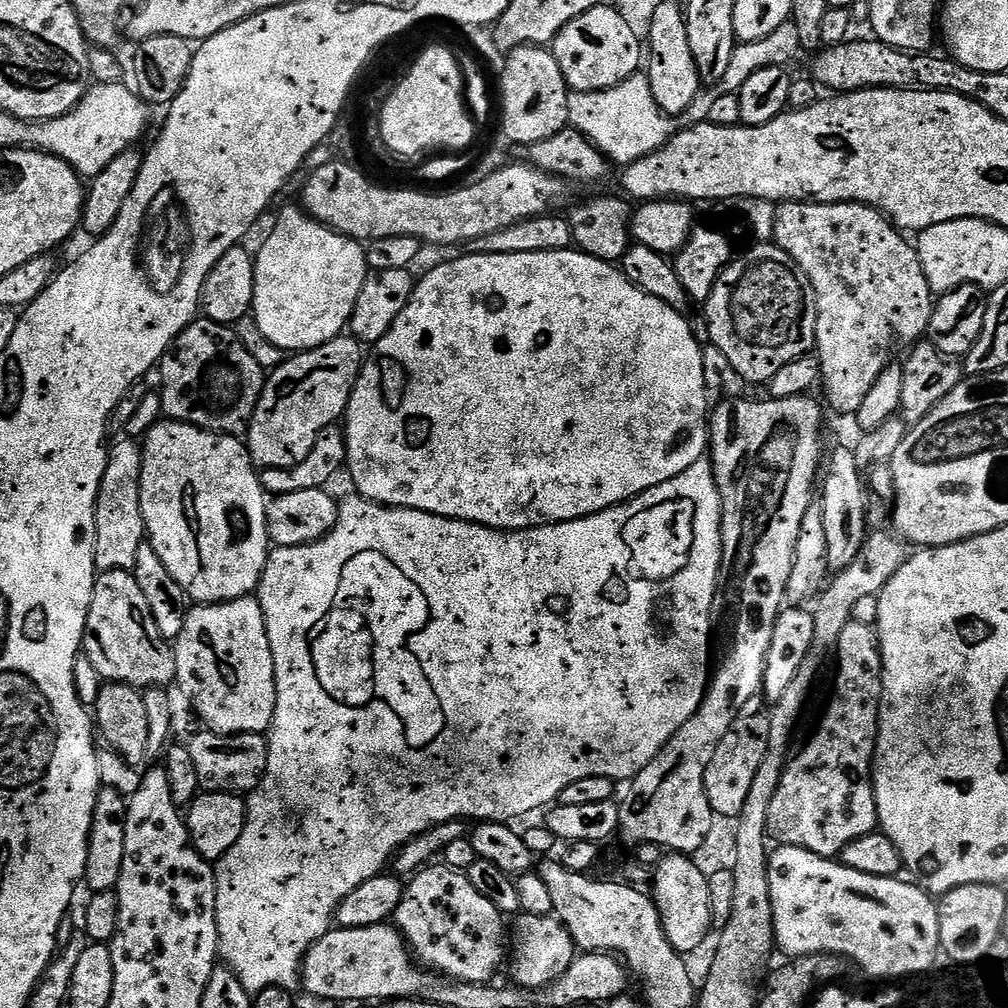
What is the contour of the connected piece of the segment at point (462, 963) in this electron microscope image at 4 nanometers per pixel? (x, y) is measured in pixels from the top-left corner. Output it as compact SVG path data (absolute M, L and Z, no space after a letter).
M443 862L425 866L407 881L404 889L404 900L396 908L395 927L408 942L417 961L423 967L449 980L458 980L462 984L492 984L496 971L506 964L506 932L504 936L504 913L494 906L478 890L474 890L474 882L470 882L467 874L449 868Z

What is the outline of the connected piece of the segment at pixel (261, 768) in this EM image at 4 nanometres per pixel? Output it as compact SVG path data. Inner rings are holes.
M200 730L187 741L186 747L194 760L198 782L204 792L251 794L259 786L268 765L268 741L252 730L245 730L238 736Z

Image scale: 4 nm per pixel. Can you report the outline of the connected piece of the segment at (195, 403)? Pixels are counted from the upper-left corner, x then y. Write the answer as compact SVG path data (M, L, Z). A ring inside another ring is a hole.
M197 318L168 348L160 360L160 387L163 415L219 432L222 436L243 437L248 431L258 398L264 389L266 369L242 346L235 327Z

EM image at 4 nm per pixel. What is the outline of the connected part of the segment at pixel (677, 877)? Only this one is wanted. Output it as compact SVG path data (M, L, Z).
M668 854L655 865L656 877L652 880L651 895L656 901L656 909L664 917L664 929L668 941L674 946L674 950L681 954L695 952L702 944L709 932L713 931L712 915L710 914L710 890L708 889L708 876L698 865L693 857L688 854Z

